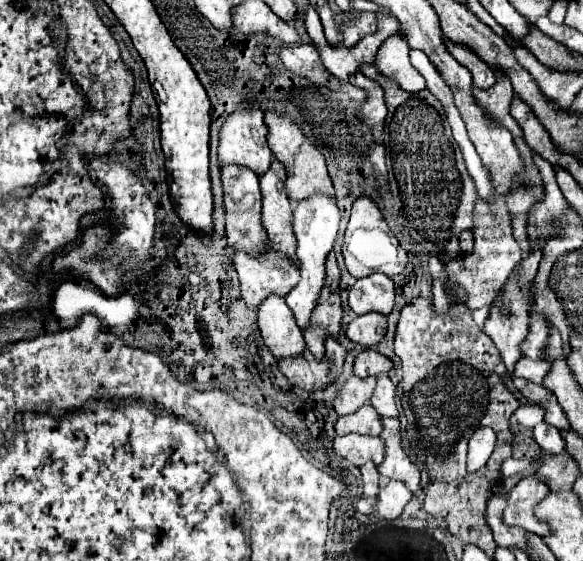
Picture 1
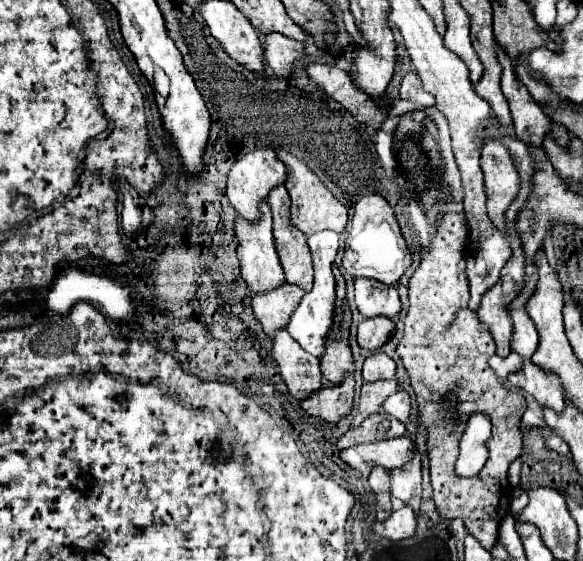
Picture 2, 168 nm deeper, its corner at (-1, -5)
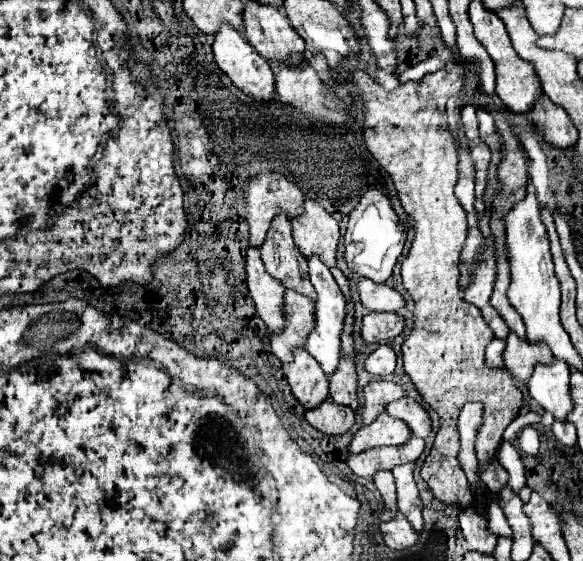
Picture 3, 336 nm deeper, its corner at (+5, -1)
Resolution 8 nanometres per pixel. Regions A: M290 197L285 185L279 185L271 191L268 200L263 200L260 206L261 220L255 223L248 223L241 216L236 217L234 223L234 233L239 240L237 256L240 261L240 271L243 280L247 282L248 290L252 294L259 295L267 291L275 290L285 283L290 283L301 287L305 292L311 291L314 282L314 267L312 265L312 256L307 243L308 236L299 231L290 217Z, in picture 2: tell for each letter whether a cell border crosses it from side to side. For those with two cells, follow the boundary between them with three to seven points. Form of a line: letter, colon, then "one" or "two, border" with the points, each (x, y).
A: two, border (267, 201), (271, 211), (271, 231), (274, 248), (286, 282)

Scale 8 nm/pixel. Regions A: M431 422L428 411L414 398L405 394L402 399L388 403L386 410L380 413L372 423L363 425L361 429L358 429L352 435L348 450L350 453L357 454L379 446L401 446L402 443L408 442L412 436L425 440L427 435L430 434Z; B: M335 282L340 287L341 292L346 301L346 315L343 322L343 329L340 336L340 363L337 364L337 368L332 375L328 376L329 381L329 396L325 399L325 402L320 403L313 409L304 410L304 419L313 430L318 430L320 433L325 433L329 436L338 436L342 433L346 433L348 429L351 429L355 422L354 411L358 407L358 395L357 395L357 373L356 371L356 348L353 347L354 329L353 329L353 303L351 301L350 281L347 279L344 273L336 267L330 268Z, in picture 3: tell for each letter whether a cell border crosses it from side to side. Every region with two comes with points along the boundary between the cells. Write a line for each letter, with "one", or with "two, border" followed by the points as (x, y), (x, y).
A: two, border (386, 410), (390, 416), (398, 418), (404, 423), (409, 429), (411, 436)
B: two, border (329, 395), (335, 402), (340, 405), (348, 405), (354, 410)

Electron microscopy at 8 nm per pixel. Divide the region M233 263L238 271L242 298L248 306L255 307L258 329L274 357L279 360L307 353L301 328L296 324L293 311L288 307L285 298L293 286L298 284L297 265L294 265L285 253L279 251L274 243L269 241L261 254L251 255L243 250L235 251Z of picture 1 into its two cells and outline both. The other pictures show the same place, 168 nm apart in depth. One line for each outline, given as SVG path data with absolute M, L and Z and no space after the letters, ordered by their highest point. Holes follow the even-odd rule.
M267 241L265 251L257 255L247 254L243 250L235 251L233 263L238 271L242 298L250 307L258 307L258 303L272 293L286 297L299 281L297 265L294 265L285 253L279 251L273 242Z
M267 295L255 307L255 312L262 338L276 359L308 352L301 328L284 296Z

